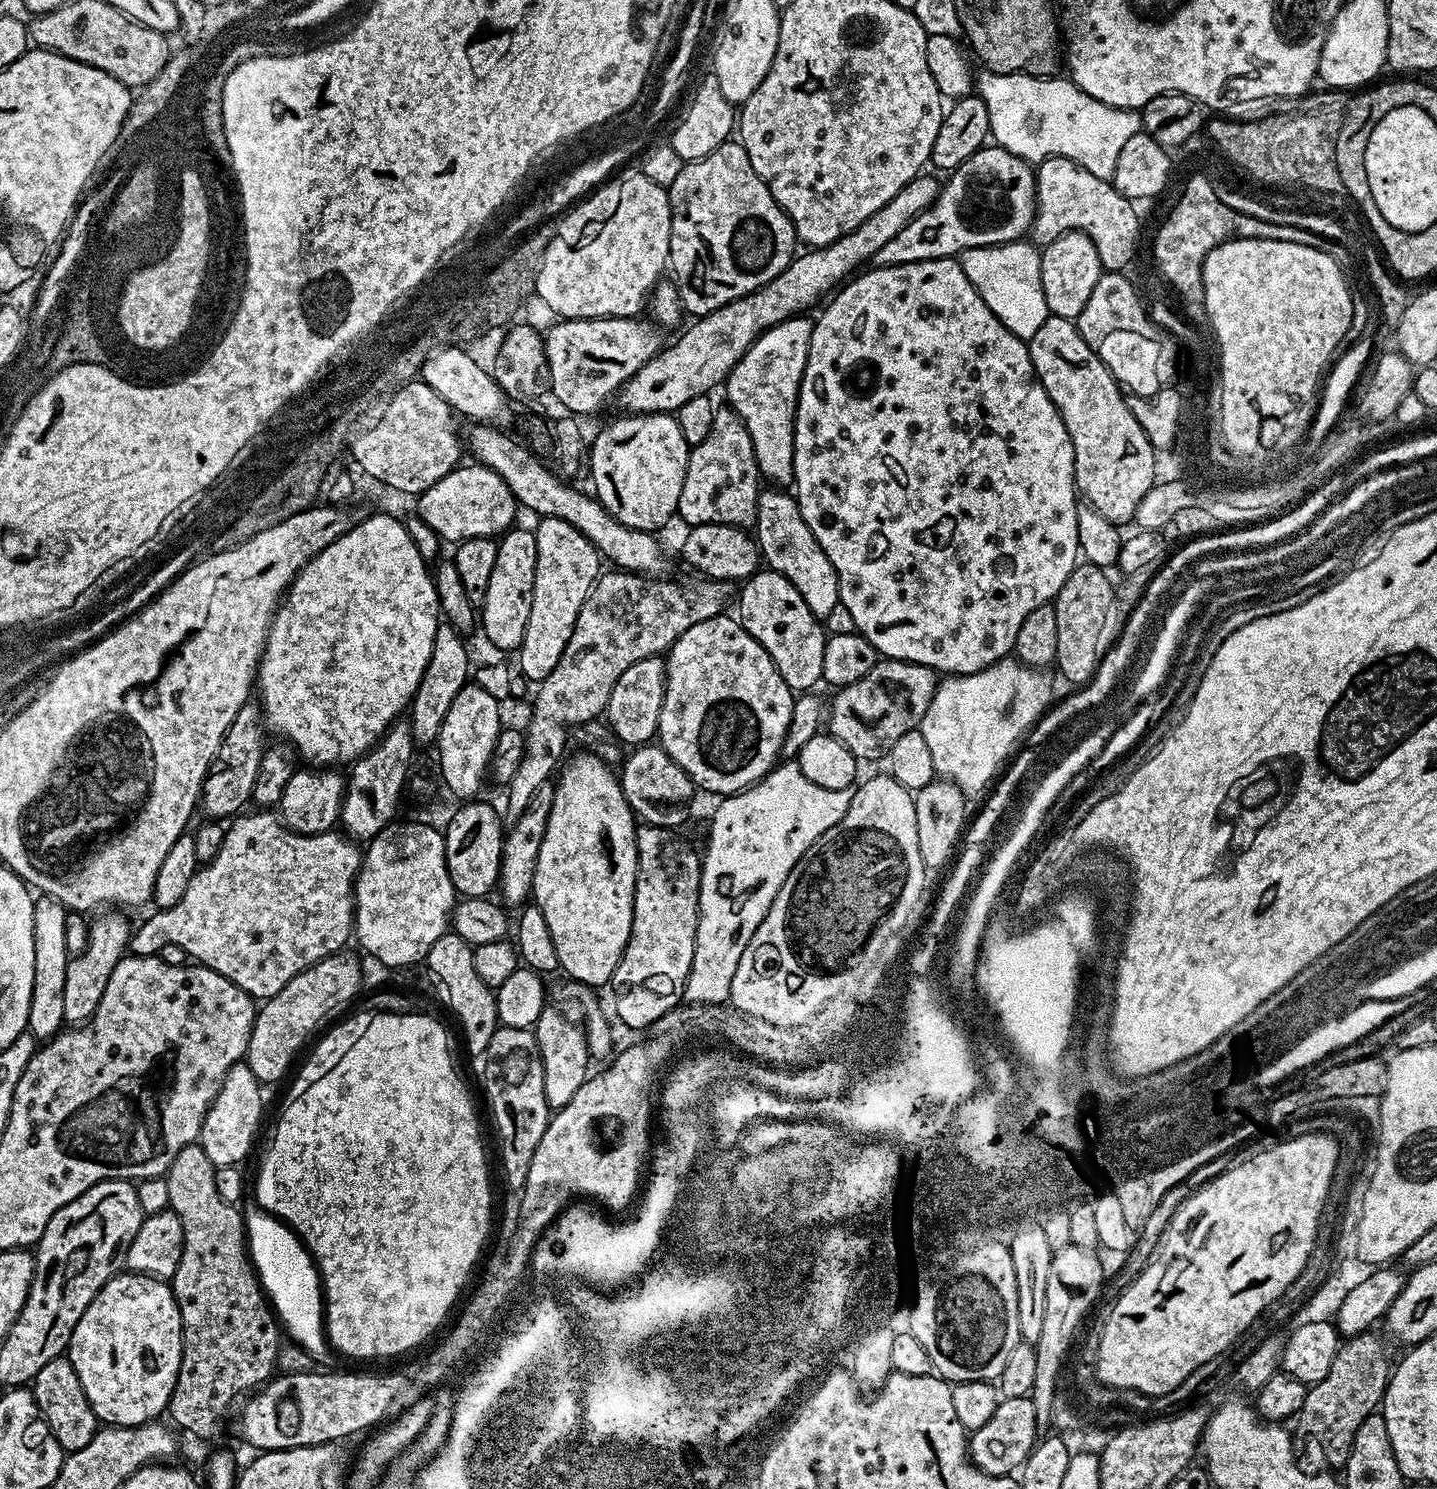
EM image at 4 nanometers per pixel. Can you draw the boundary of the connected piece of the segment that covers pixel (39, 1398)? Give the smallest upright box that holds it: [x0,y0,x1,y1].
[30,1355,98,1453]

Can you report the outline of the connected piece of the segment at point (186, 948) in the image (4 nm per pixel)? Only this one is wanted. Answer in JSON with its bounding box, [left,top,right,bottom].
[131,810,361,1000]

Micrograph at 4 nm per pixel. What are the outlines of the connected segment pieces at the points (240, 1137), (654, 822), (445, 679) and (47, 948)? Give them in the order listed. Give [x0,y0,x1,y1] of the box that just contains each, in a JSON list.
[[198,1061,262,1167],[618,743,698,829],[406,623,470,745],[27,895,70,1042]]

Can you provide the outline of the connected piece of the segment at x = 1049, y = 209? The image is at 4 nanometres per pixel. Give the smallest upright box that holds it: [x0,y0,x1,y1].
[1030,157,1140,272]

